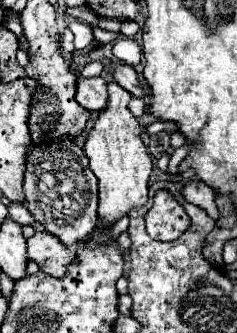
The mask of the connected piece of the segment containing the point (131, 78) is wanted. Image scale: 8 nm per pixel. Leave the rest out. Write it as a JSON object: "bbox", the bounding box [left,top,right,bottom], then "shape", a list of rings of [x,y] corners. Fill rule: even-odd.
{"bbox":[112,64,146,98],"shape":[[[118,64],[118,66],[114,66],[112,74],[114,74],[114,80],[116,80],[124,90],[128,90],[134,98],[144,98],[146,88],[140,84],[138,74],[134,72],[132,66],[128,66],[128,64]]]}

